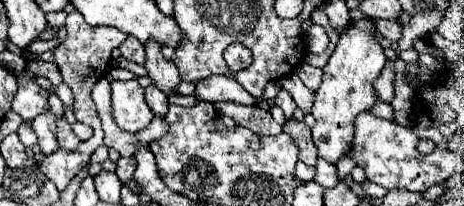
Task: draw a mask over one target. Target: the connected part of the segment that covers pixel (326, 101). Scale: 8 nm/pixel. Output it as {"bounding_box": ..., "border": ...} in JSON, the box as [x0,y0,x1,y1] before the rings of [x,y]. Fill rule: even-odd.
{"bounding_box":[311,20,387,164],"border":[[[359,20],[341,34],[335,52],[323,68],[323,82],[315,92],[315,106],[311,114],[315,116],[317,124],[313,126],[313,142],[319,150],[319,156],[329,164],[337,164],[337,160],[351,150],[355,116],[359,112],[371,110],[377,102],[373,82],[379,78],[387,58],[383,54],[383,48],[373,38],[373,30],[373,20]]]}

